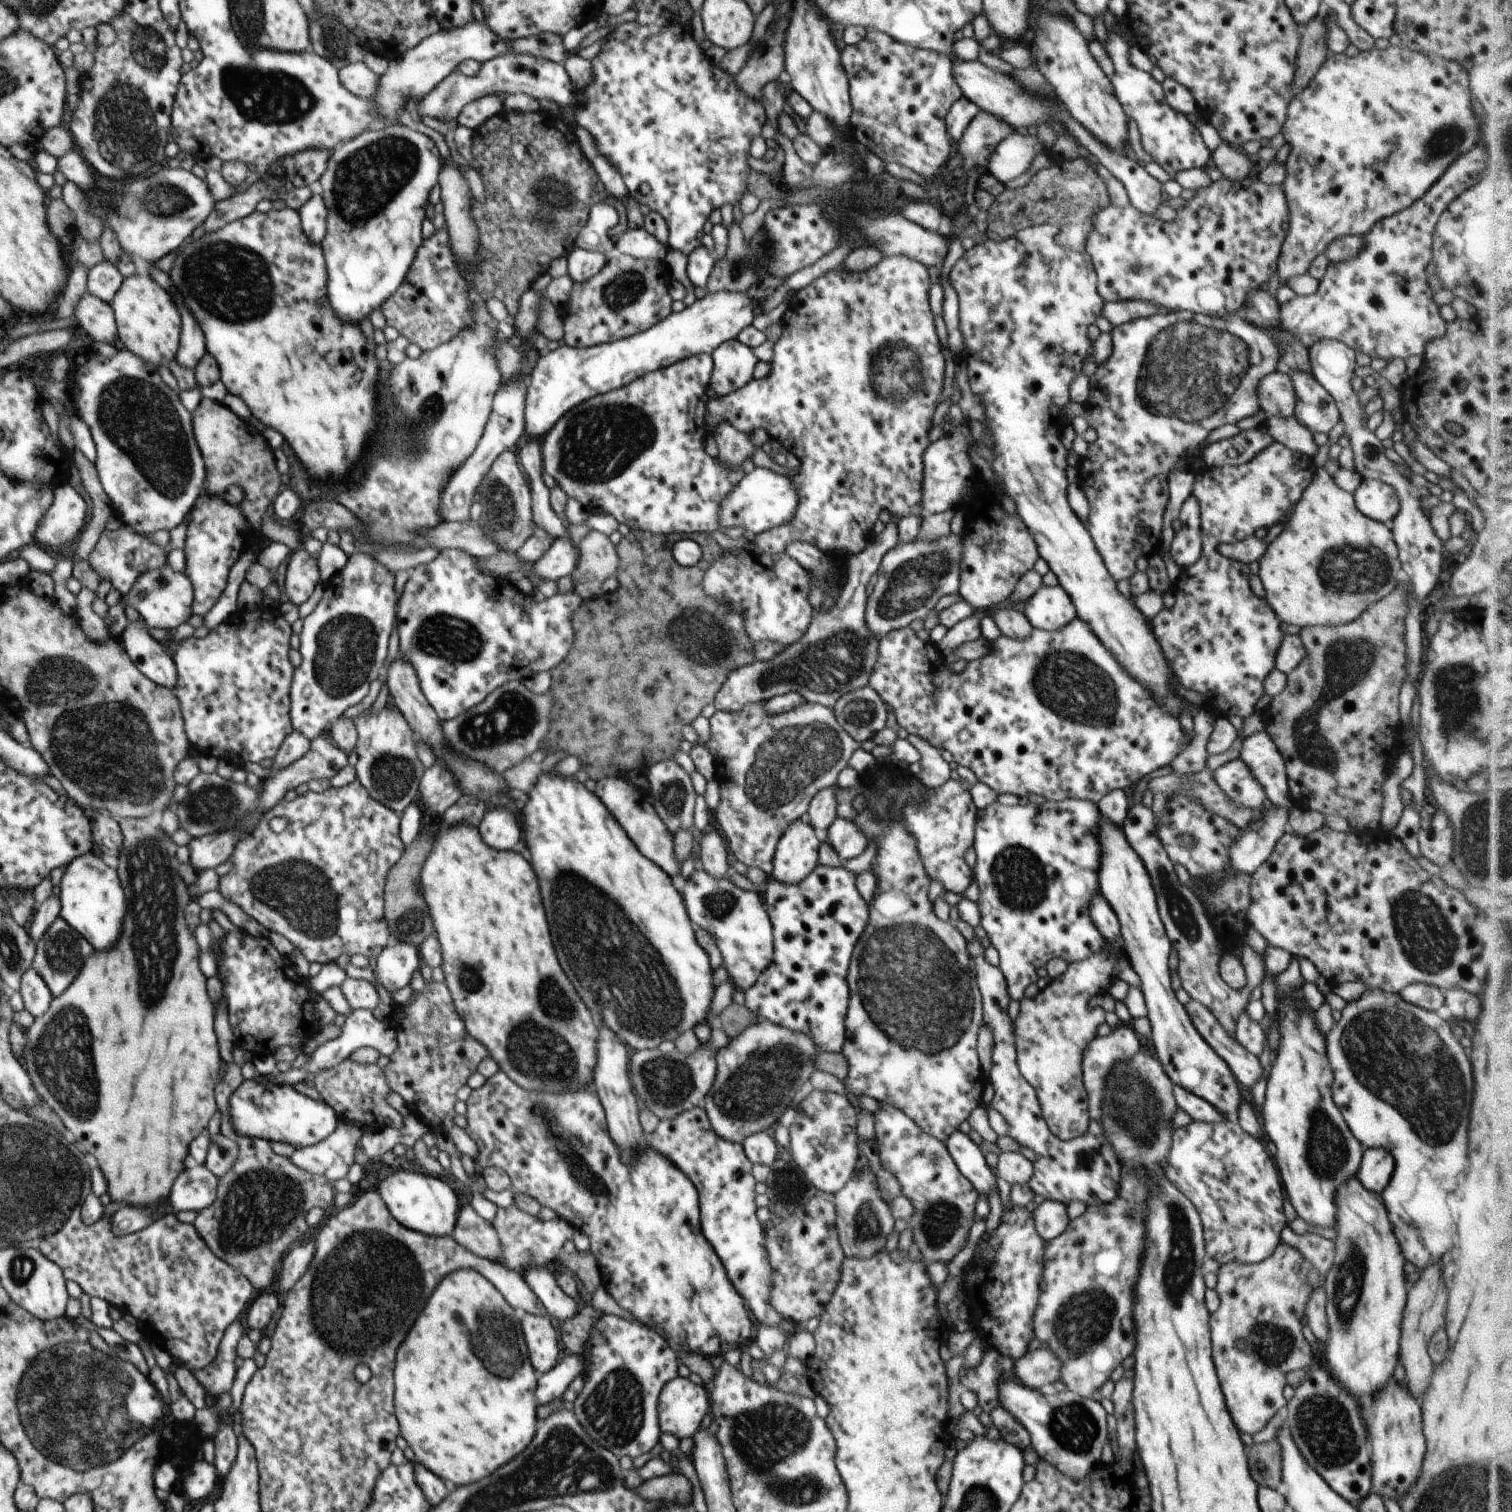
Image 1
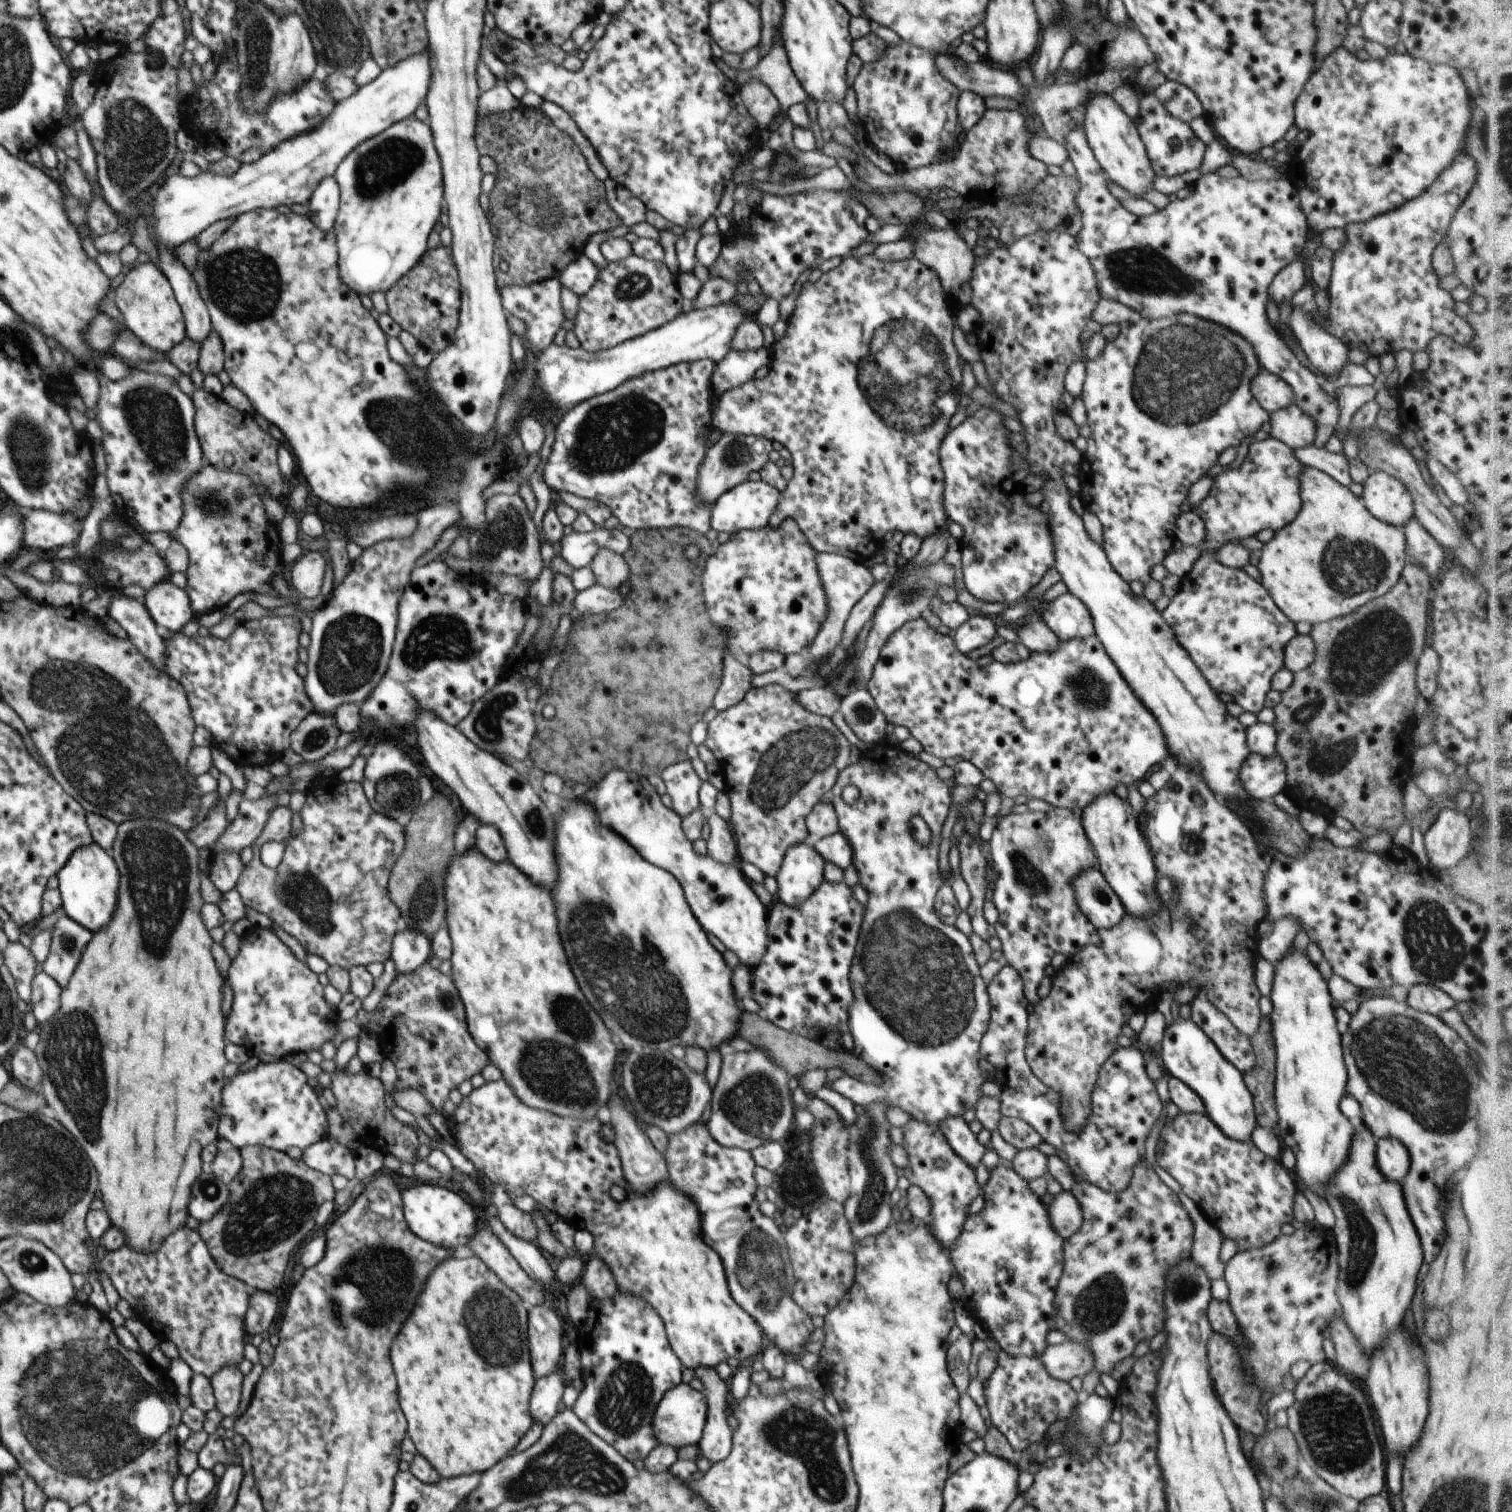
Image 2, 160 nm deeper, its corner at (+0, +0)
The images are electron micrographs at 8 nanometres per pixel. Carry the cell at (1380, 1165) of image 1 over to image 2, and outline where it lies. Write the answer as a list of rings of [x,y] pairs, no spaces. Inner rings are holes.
[[[1382,1137],[1377,1140],[1377,1165],[1387,1179],[1402,1183],[1411,1170],[1410,1154],[1402,1141],[1396,1137]]]

